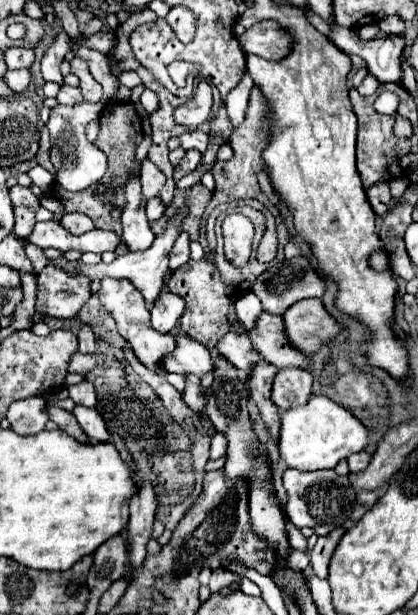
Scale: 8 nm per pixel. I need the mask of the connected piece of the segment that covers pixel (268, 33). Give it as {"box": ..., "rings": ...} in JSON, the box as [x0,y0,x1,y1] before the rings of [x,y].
{"box":[238,20,290,60],"rings":[[[272,20],[258,22],[238,36],[242,52],[264,60],[280,60],[290,52],[290,36]]]}

